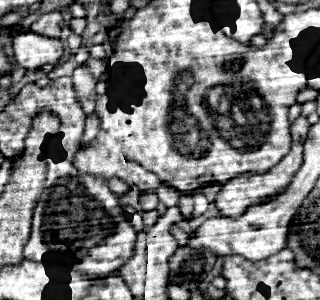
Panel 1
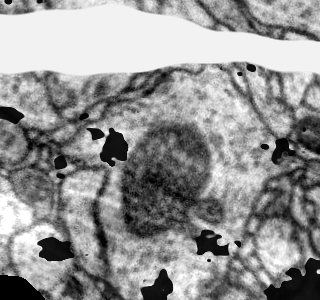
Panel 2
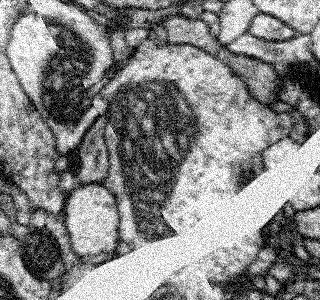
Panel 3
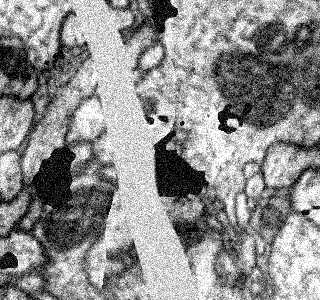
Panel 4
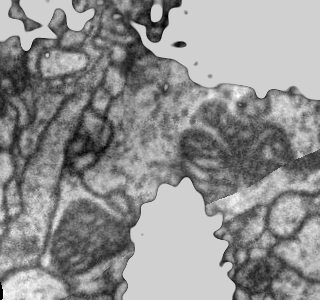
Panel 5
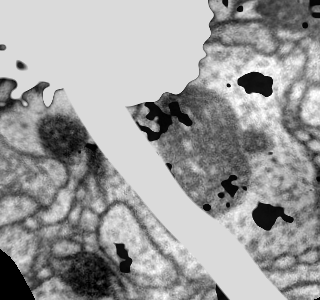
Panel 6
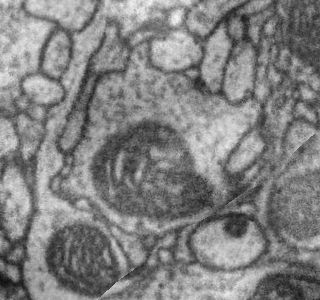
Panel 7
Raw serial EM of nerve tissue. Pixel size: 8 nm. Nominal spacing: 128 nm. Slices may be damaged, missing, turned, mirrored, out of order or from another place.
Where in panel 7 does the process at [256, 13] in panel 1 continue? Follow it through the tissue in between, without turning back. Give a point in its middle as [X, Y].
[175, 49]

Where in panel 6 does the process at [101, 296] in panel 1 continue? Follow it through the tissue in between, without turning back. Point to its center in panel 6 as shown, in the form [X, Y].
[40, 126]

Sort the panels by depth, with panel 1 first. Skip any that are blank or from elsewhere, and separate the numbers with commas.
1, 5, 4, 2, 6, 3, 7

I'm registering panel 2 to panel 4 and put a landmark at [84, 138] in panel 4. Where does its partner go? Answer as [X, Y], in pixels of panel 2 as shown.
[193, 15]

